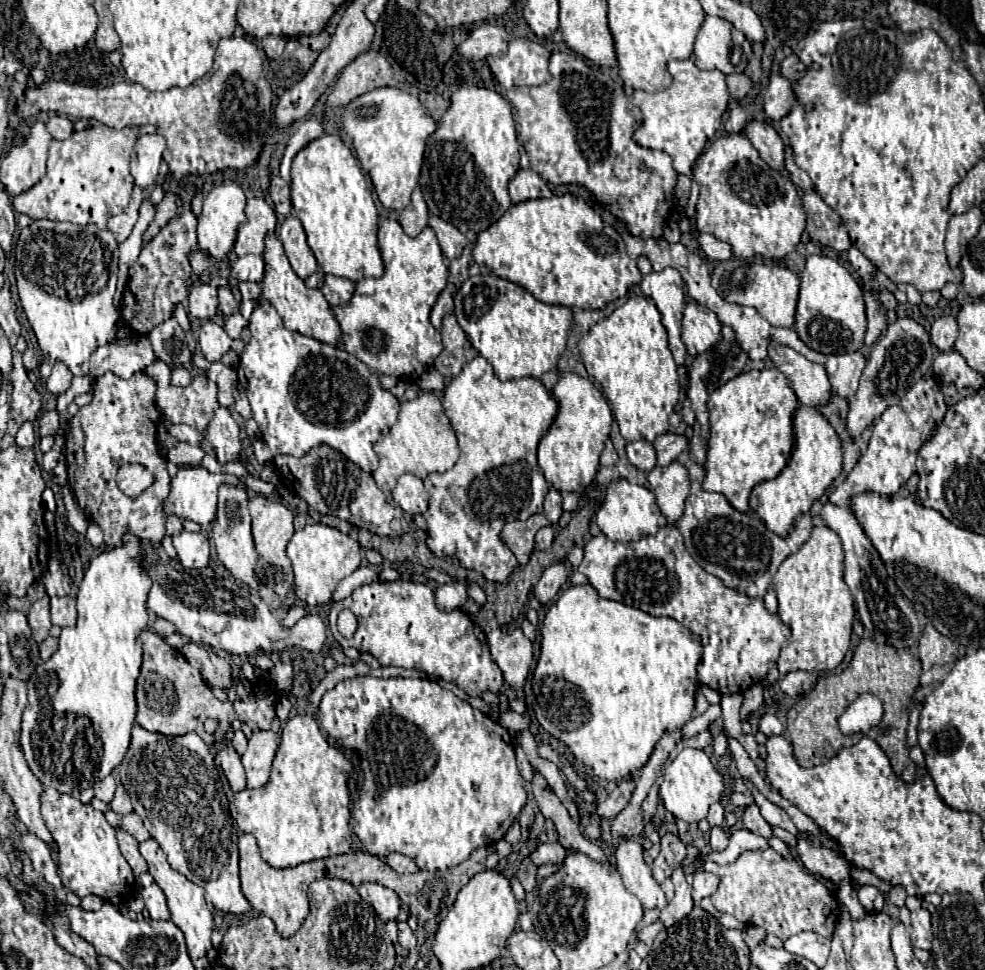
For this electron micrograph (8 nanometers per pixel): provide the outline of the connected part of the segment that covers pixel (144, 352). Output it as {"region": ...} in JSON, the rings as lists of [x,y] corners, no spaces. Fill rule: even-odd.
{"region":[[[141,337],[137,339],[137,343],[127,347],[111,341],[93,353],[93,357],[89,360],[89,367],[91,367],[89,375],[97,379],[103,373],[111,371],[121,379],[129,379],[133,373],[143,371],[153,361],[155,361],[155,353],[147,337]]]}

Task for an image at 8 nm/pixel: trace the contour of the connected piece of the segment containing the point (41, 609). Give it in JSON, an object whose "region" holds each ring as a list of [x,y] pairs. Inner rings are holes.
{"region":[[[47,595],[31,605],[31,611],[29,611],[27,619],[29,619],[29,625],[31,625],[31,629],[33,629],[33,637],[35,637],[35,641],[41,643],[41,641],[49,635],[49,629],[51,629],[49,597],[47,597]]]}

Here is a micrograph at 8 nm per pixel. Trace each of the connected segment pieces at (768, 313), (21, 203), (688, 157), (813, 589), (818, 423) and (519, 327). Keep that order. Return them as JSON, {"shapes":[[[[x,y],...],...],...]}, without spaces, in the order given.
{"shapes":[[[[731,257],[727,261],[717,263],[717,267],[711,273],[711,285],[725,301],[755,307],[759,311],[759,315],[775,327],[793,327],[795,325],[799,277],[783,265],[767,265],[767,263],[755,263],[755,261]]],[[[97,125],[75,131],[65,141],[51,141],[45,179],[29,189],[29,193],[13,197],[13,209],[31,219],[69,221],[77,225],[95,223],[99,229],[105,229],[107,219],[121,213],[129,203],[133,191],[129,155],[137,137],[137,127],[117,131],[107,125]]],[[[671,59],[673,85],[661,93],[635,91],[631,103],[643,113],[643,125],[633,133],[633,139],[647,149],[659,149],[671,155],[673,169],[681,175],[691,177],[697,157],[703,153],[705,145],[717,135],[723,113],[729,105],[729,91],[725,85],[725,75],[721,71],[701,71],[695,67],[693,59]]],[[[815,527],[809,541],[789,555],[773,577],[779,599],[779,617],[791,627],[789,647],[781,651],[779,673],[791,671],[831,671],[835,669],[851,643],[855,605],[849,587],[843,581],[841,539],[829,527]]],[[[801,405],[795,411],[793,427],[795,427],[795,449],[791,453],[787,467],[775,479],[755,485],[749,497],[751,511],[765,523],[769,531],[781,537],[787,537],[795,527],[795,519],[803,513],[809,513],[813,503],[823,497],[827,487],[839,477],[843,463],[841,439],[837,437],[829,421],[815,407]]],[[[493,273],[473,275],[459,287],[455,293],[455,317],[471,345],[493,365],[501,381],[521,377],[539,379],[543,373],[553,371],[573,327],[569,307],[541,303],[521,285]]]]}

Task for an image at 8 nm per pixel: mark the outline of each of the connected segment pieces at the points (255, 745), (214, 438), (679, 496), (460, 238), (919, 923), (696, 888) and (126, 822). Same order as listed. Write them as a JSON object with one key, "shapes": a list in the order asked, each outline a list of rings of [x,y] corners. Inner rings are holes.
{"shapes":[[[[253,731],[247,751],[243,753],[243,765],[247,771],[247,787],[257,789],[269,781],[271,763],[277,751],[279,735],[273,731]]],[[[221,407],[209,427],[207,427],[207,439],[217,455],[219,463],[237,461],[241,457],[241,437],[239,437],[239,425],[231,417],[229,409]]],[[[673,461],[667,467],[653,467],[647,475],[651,489],[657,497],[657,505],[669,523],[675,523],[685,507],[685,497],[689,495],[689,475],[687,469]]],[[[431,217],[429,219],[429,225],[433,227],[433,231],[435,231],[437,239],[439,239],[439,245],[443,249],[443,255],[447,259],[457,259],[461,255],[463,247],[467,245],[465,235],[457,227],[449,225],[447,221],[441,221],[439,217]]],[[[917,909],[911,913],[911,941],[913,947],[931,949],[933,931],[931,931],[931,913],[927,909]]],[[[697,871],[695,873],[695,881],[693,881],[693,899],[695,903],[699,903],[703,897],[709,897],[717,891],[719,885],[719,877],[707,871]]],[[[133,811],[133,813],[127,813],[127,815],[121,817],[121,827],[123,827],[127,833],[131,833],[137,841],[145,841],[145,839],[151,837],[149,831],[143,827],[141,817],[139,817],[135,811]]]]}

